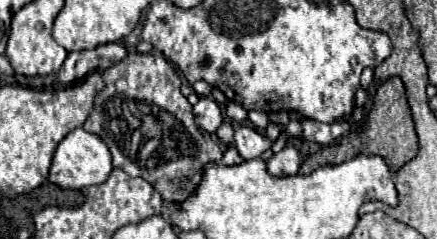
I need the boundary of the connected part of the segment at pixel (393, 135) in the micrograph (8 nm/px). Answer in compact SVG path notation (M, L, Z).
M390 77L388 81L384 81L374 97L374 107L370 109L368 121L362 123L360 127L352 129L348 135L340 137L338 143L326 145L322 147L318 153L312 153L306 157L306 161L302 163L302 171L312 171L320 165L330 165L330 163L342 163L348 161L352 157L356 157L360 151L366 149L366 155L382 155L388 165L392 165L392 171L398 171L404 163L408 163L410 159L416 157L418 151L418 137L414 131L414 123L412 123L412 113L406 101L406 93L404 93L404 83L400 77Z

